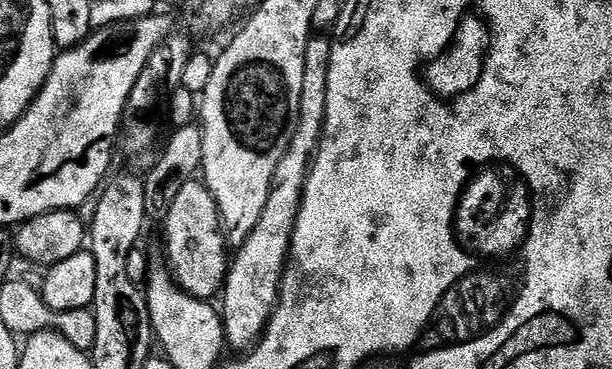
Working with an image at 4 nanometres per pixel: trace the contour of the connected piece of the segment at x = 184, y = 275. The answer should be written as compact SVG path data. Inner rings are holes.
M192 181L183 186L169 208L169 217L161 224L161 231L164 241L167 242L166 262L175 277L175 283L193 297L204 301L214 300L214 295L216 298L222 292L227 281L229 244L223 233L217 201L213 193L209 193L206 183Z

